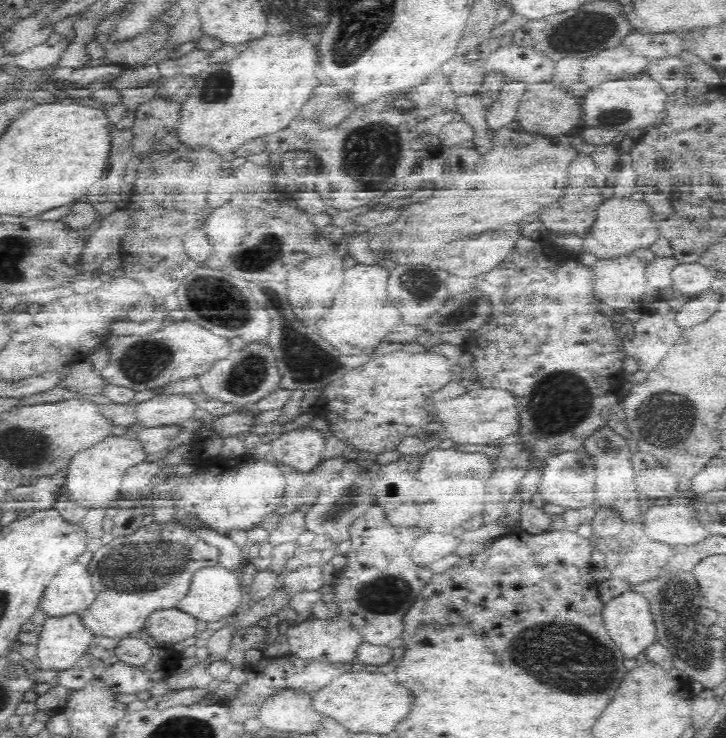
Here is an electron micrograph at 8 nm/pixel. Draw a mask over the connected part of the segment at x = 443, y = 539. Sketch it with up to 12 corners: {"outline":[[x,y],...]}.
{"outline":[[424,534],[411,551],[414,565],[427,567],[456,546],[452,536]]}

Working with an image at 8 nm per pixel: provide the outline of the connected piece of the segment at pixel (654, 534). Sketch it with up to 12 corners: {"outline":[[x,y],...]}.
{"outline":[[650,499],[641,537],[700,542],[709,532],[686,500]]}

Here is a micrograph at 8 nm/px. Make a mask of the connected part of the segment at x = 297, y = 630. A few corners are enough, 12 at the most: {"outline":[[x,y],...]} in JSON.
{"outline":[[337,618],[290,625],[290,654],[335,666],[363,642]]}

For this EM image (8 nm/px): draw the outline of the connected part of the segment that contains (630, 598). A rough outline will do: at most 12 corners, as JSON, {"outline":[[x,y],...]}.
{"outline":[[643,594],[603,603],[606,633],[626,658],[655,640]]}

